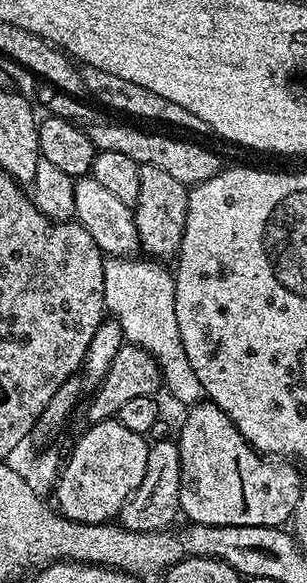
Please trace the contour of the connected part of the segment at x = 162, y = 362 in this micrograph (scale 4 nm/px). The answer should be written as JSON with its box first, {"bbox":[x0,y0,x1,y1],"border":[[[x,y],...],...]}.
{"bbox":[103,258,204,406],"border":[[[111,258],[103,265],[105,270],[105,286],[103,287],[104,309],[118,322],[123,330],[124,341],[136,344],[153,356],[163,373],[166,391],[171,391],[175,400],[186,406],[194,406],[204,399],[201,382],[197,382],[197,374],[193,374],[193,366],[189,366],[189,358],[185,355],[185,346],[181,342],[181,330],[177,330],[177,306],[175,305],[175,277],[170,267],[150,259]]]}

